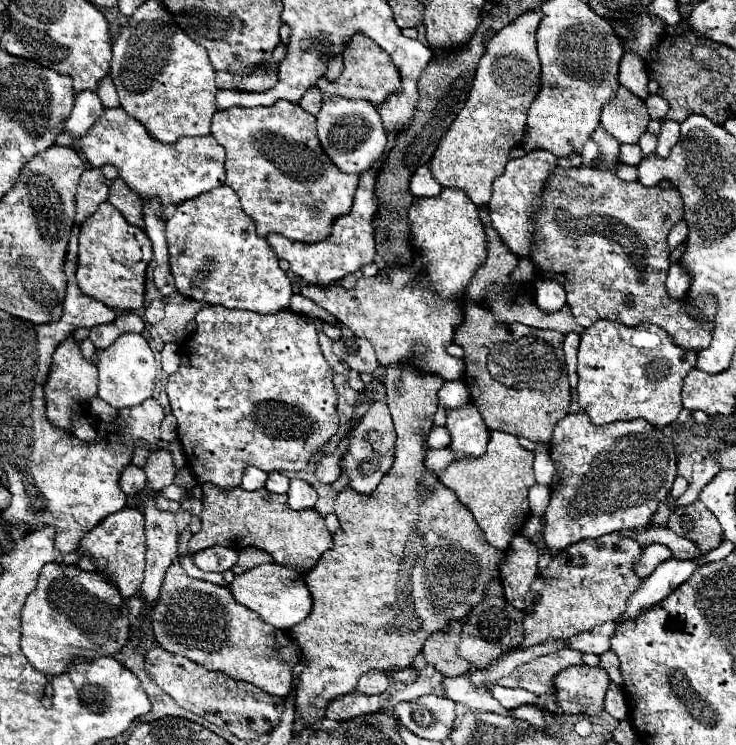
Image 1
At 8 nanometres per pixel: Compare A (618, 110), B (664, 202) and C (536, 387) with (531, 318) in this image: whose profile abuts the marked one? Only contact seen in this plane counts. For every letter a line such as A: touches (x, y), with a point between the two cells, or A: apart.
A: apart
B: touches (573, 316)
C: touches (515, 321)

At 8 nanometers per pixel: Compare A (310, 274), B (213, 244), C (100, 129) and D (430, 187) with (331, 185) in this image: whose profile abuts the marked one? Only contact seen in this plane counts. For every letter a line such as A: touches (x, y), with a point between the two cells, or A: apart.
A: touches (332, 226)
B: touches (245, 212)
C: touches (224, 155)
D: apart

